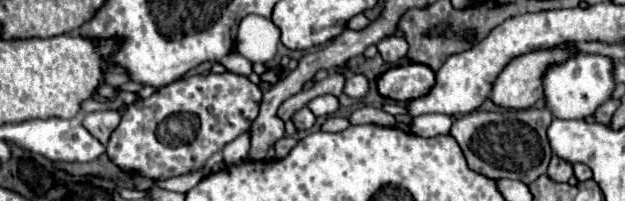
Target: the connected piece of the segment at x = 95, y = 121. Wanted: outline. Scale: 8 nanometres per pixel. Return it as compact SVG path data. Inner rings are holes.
M116 110L92 112L92 114L86 114L82 120L84 128L88 128L88 132L92 132L92 136L100 140L100 144L108 142L108 136L112 134L112 128L116 128L118 122L120 122L120 112Z

